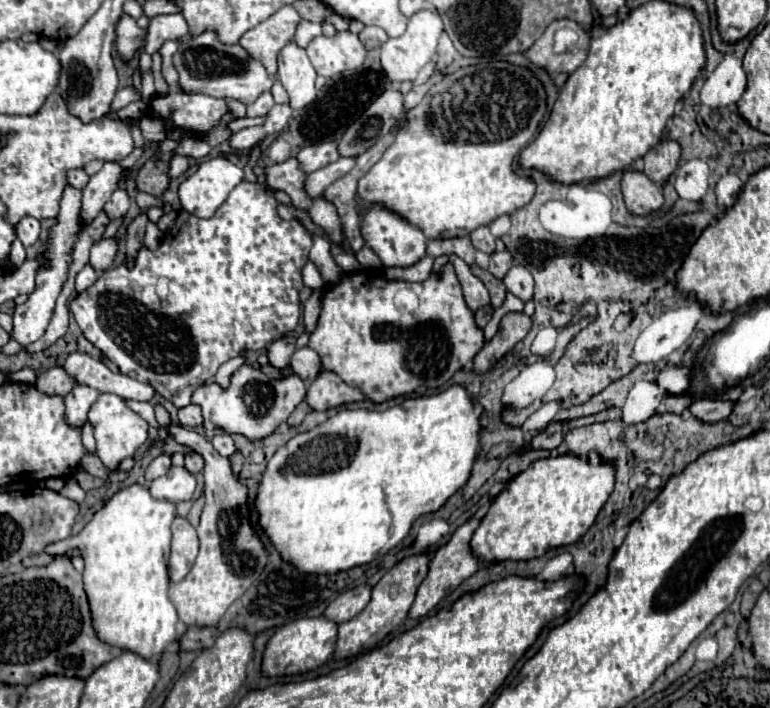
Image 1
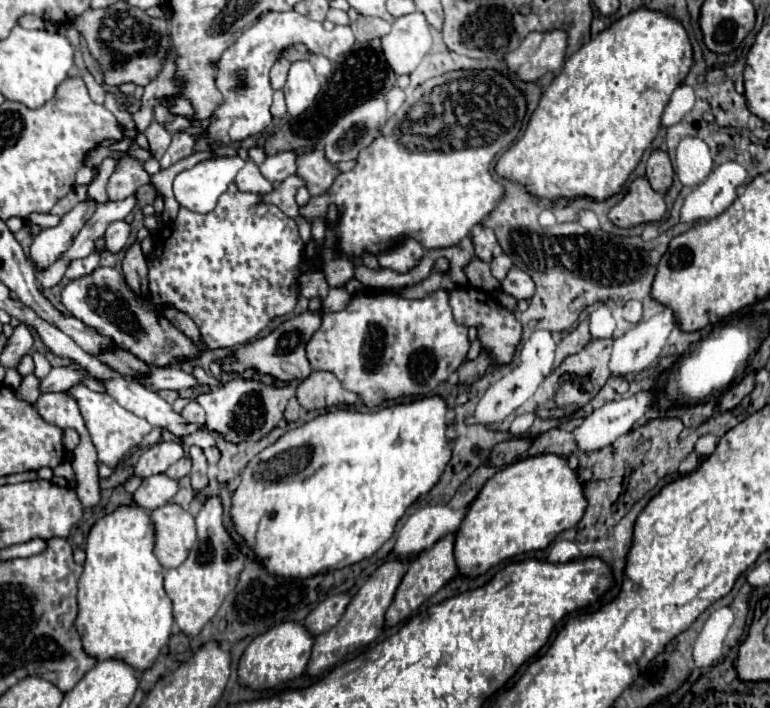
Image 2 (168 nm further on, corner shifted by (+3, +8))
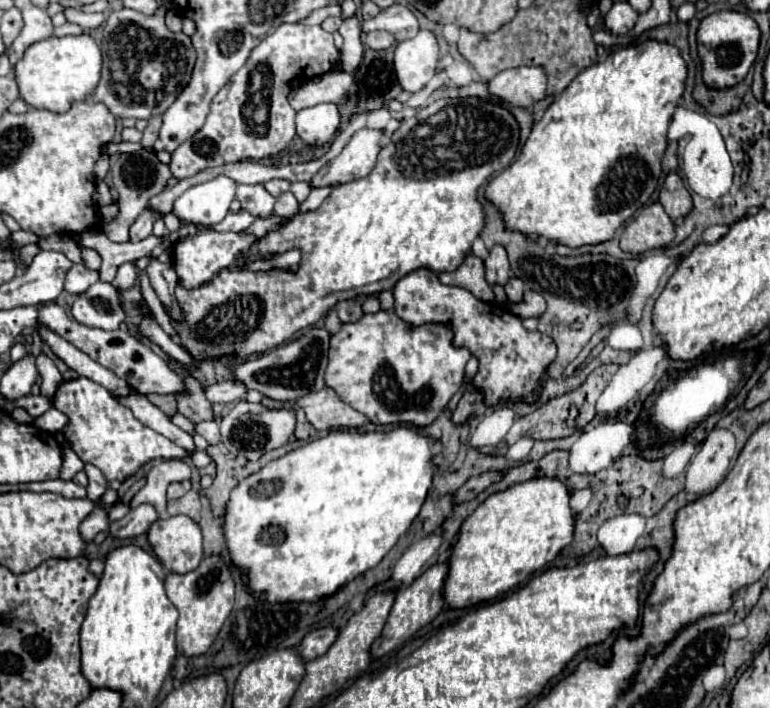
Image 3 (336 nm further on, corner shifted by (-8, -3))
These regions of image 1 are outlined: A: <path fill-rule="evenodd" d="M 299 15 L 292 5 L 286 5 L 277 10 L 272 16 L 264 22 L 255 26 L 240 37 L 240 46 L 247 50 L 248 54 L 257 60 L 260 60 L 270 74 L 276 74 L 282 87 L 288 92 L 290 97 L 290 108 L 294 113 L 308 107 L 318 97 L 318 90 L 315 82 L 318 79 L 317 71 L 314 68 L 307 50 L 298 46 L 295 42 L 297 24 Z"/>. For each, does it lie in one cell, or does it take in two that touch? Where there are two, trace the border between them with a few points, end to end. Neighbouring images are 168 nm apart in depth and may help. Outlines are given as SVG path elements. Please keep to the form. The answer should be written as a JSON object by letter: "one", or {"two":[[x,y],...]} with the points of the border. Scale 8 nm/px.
{"A":{"two":[[294,39],[290,39],[278,51],[276,56],[276,73]]}}

